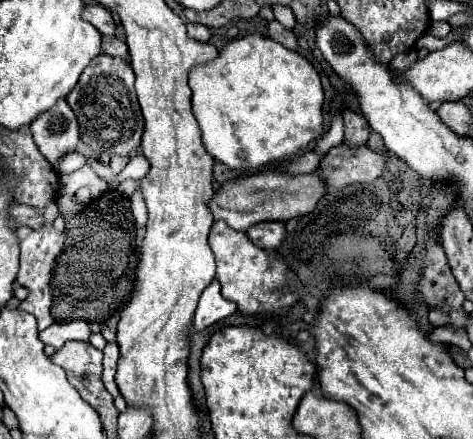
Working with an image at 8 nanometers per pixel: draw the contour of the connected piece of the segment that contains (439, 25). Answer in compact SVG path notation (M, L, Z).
M432 21L430 29L428 29L428 33L434 37L446 37L450 31L452 31L452 27L446 21Z

